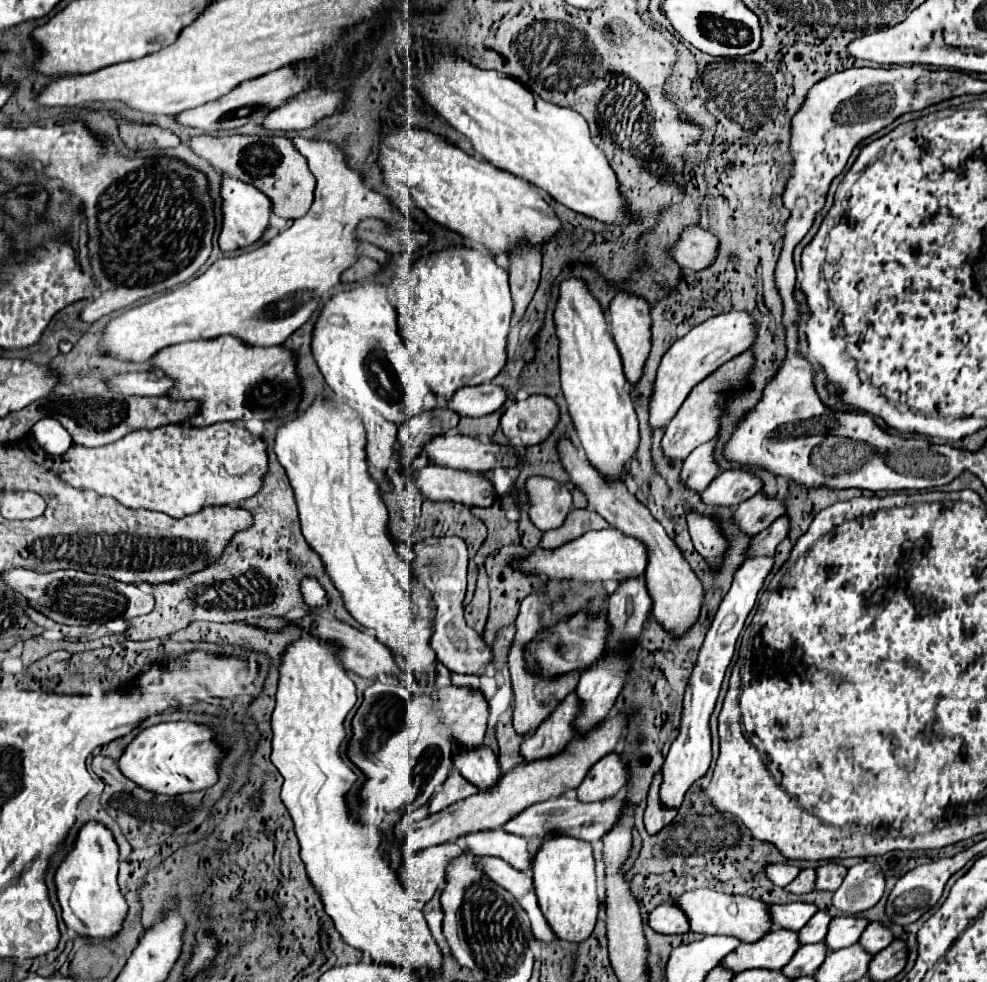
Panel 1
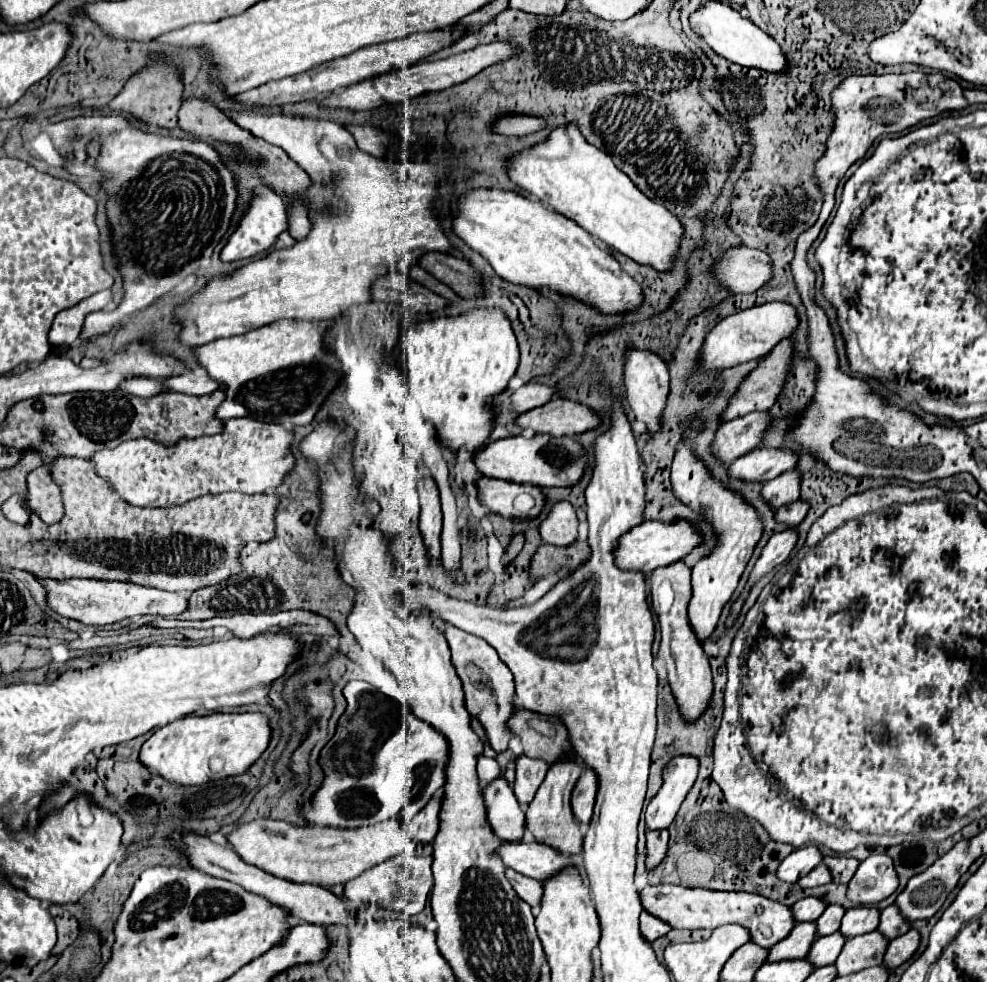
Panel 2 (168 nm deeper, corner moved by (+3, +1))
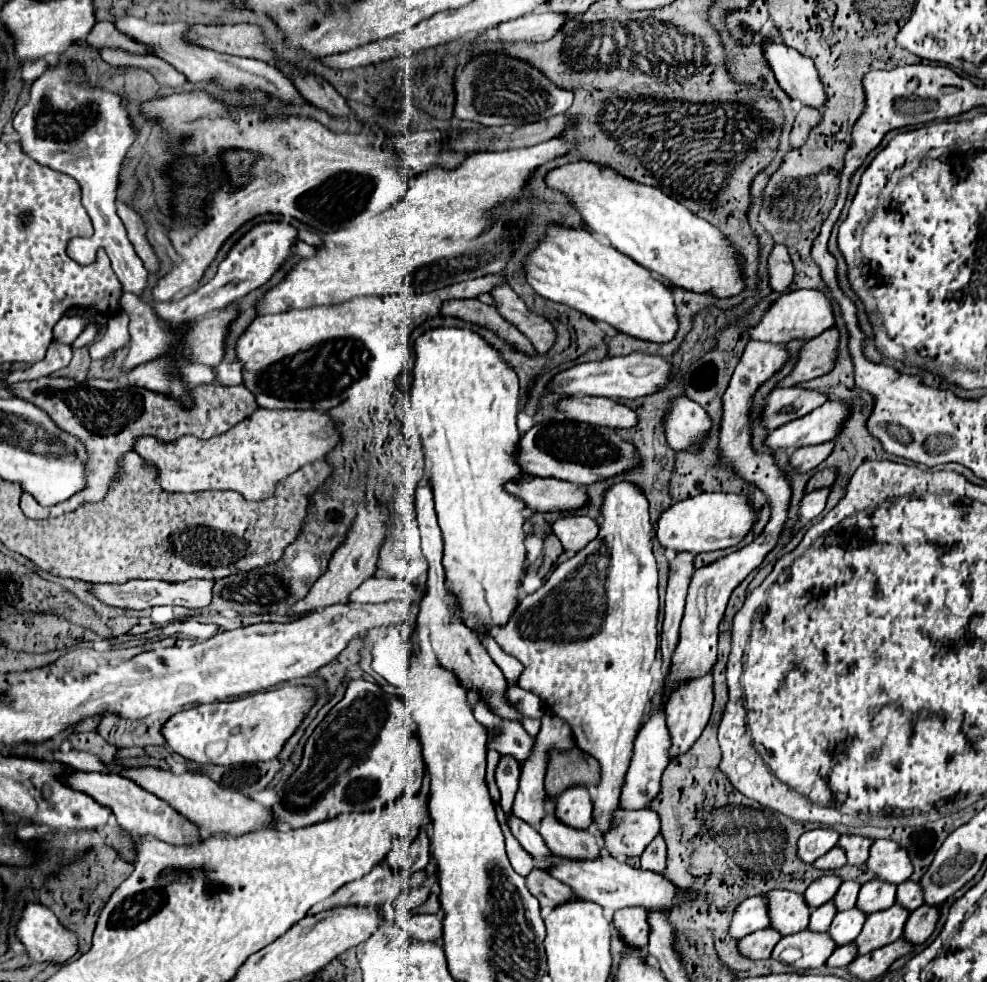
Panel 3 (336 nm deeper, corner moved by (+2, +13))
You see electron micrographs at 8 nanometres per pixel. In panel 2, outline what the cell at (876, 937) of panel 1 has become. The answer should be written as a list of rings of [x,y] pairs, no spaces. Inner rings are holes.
[[[891,904],[887,906],[883,912],[881,912],[881,924],[879,924],[879,930],[883,936],[887,936],[889,940],[909,932],[911,924],[909,920],[901,914],[901,910],[897,908],[897,904]]]

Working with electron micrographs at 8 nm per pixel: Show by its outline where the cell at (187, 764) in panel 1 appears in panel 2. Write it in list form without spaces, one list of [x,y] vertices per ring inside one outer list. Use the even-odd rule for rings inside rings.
[[[259,712],[247,714],[207,714],[189,716],[171,722],[153,732],[153,736],[143,744],[139,760],[143,766],[173,780],[177,784],[205,784],[209,780],[221,780],[227,776],[239,776],[249,770],[251,764],[267,750],[271,740],[269,718]]]

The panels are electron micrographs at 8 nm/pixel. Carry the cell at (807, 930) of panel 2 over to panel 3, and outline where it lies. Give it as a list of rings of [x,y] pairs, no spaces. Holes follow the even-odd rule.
[[[826,902],[822,904],[820,908],[816,908],[812,914],[810,914],[810,924],[808,924],[808,930],[812,932],[826,932],[832,918],[836,914],[836,908],[832,902]]]

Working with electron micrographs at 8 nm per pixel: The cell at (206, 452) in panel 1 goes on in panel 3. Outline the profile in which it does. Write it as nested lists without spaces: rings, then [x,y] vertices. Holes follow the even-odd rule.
[[[256,408],[252,416],[244,418],[228,432],[214,436],[210,440],[198,440],[194,436],[182,436],[174,442],[162,442],[154,436],[140,436],[134,442],[134,452],[144,460],[146,466],[156,468],[158,484],[166,492],[200,492],[200,490],[236,490],[248,500],[268,498],[274,492],[274,484],[300,470],[304,464],[322,460],[338,444],[340,436],[332,428],[332,420],[322,412],[308,410],[266,410]]]

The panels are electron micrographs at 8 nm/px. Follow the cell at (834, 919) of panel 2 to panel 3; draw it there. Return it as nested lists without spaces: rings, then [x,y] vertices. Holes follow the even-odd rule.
[[[842,882],[840,888],[838,888],[838,892],[836,892],[836,896],[834,896],[834,900],[832,900],[834,906],[836,906],[836,910],[844,912],[844,910],[854,908],[858,890],[860,890],[858,882]]]

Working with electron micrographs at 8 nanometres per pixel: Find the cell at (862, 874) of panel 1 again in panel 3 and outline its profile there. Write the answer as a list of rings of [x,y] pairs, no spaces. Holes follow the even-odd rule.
[[[876,840],[870,848],[866,866],[876,878],[890,884],[900,884],[912,874],[908,852],[892,840]]]

